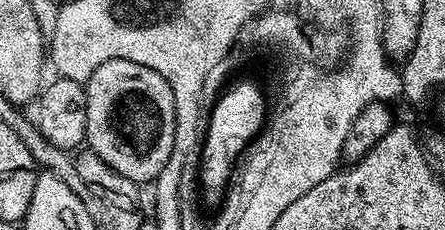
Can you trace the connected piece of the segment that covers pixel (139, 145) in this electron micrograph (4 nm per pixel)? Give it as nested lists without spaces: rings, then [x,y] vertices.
[[[125,58],[101,62],[85,82],[86,147],[121,178],[150,185],[173,154],[174,102],[169,82],[149,66]]]

